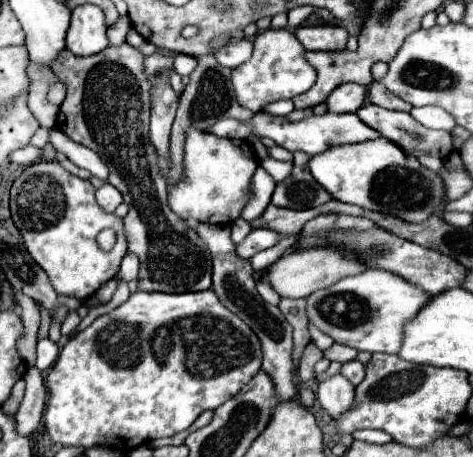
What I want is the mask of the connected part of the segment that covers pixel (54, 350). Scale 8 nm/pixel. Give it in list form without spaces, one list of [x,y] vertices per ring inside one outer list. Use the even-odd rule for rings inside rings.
[[[39,339],[39,343],[37,343],[37,363],[35,363],[35,367],[37,367],[39,371],[47,371],[47,369],[55,363],[57,355],[59,355],[59,347],[57,347],[51,339]]]

